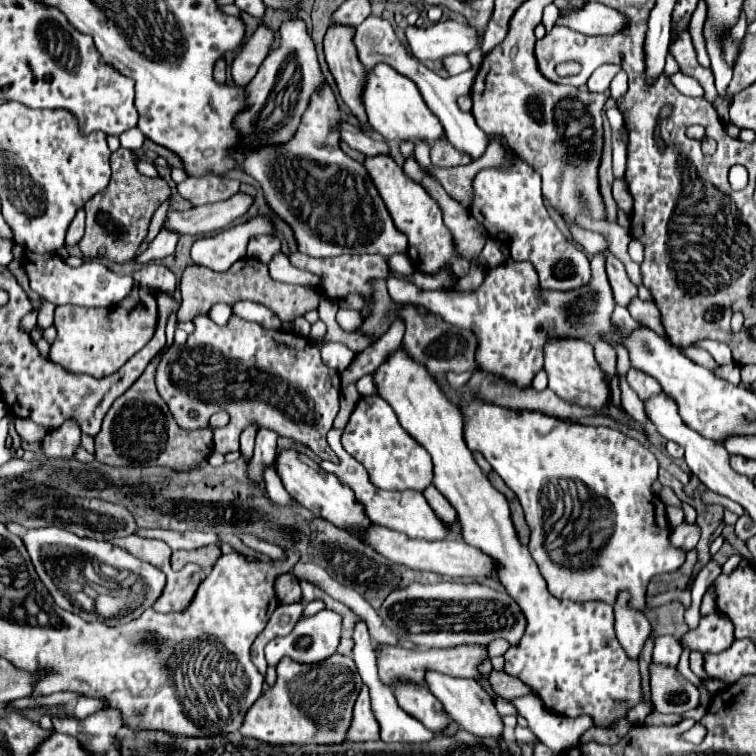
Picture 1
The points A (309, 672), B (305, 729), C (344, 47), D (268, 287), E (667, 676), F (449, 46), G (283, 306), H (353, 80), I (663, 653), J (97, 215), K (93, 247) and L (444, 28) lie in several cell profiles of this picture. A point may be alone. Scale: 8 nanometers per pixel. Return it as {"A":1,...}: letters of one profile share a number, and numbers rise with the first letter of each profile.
{"A":1,"B":1,"C":2,"D":3,"E":4,"F":5,"G":3,"H":2,"I":6,"J":7,"K":7,"L":5}

